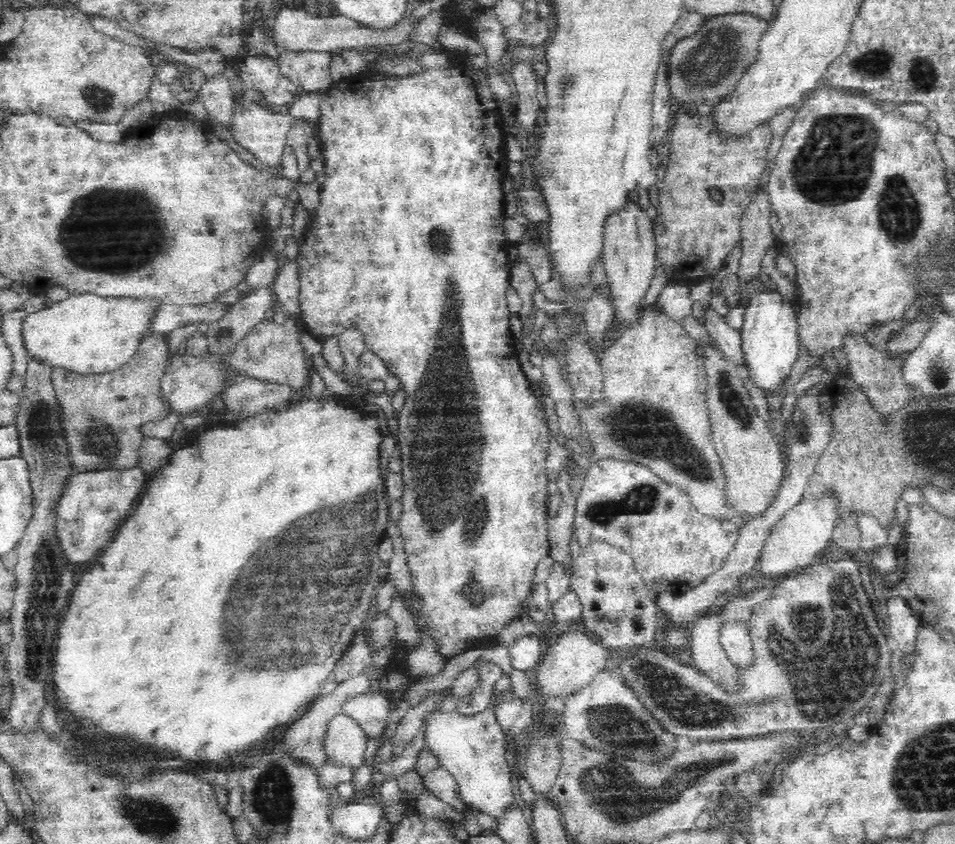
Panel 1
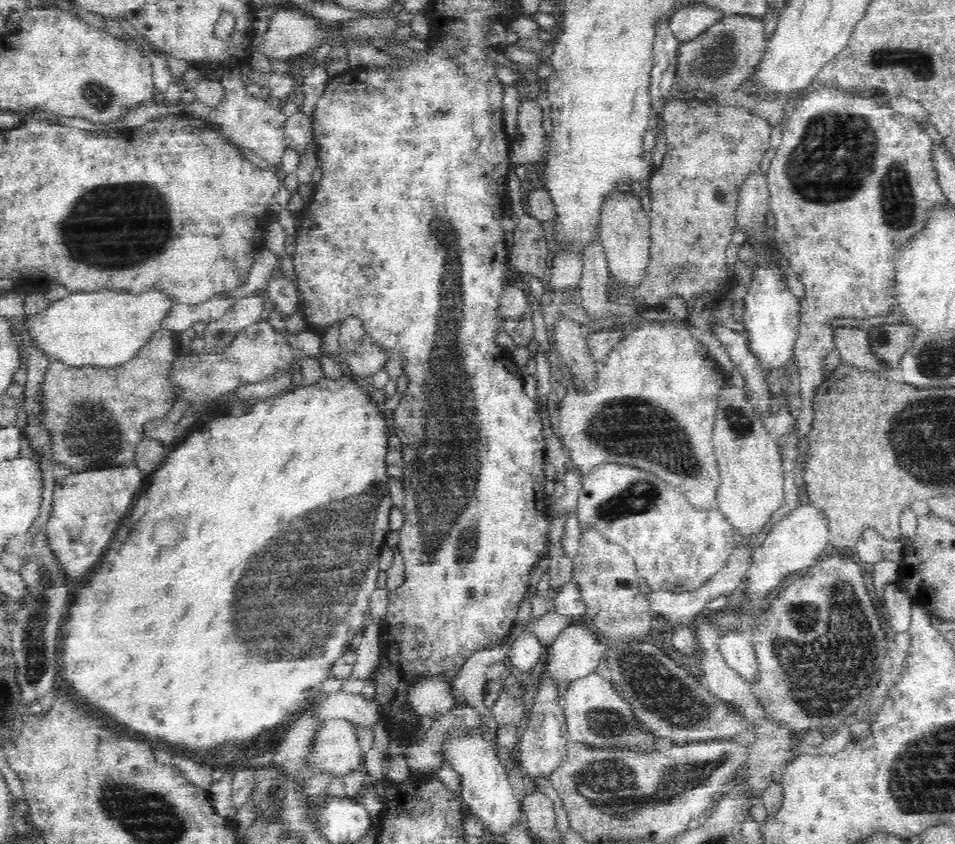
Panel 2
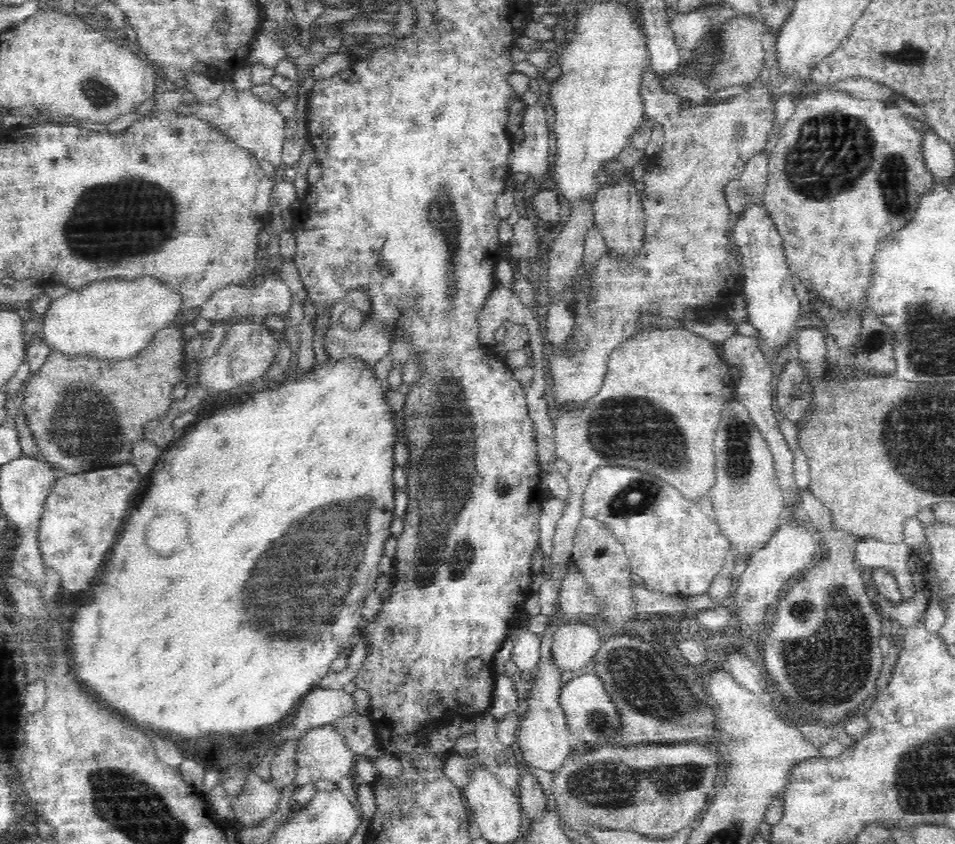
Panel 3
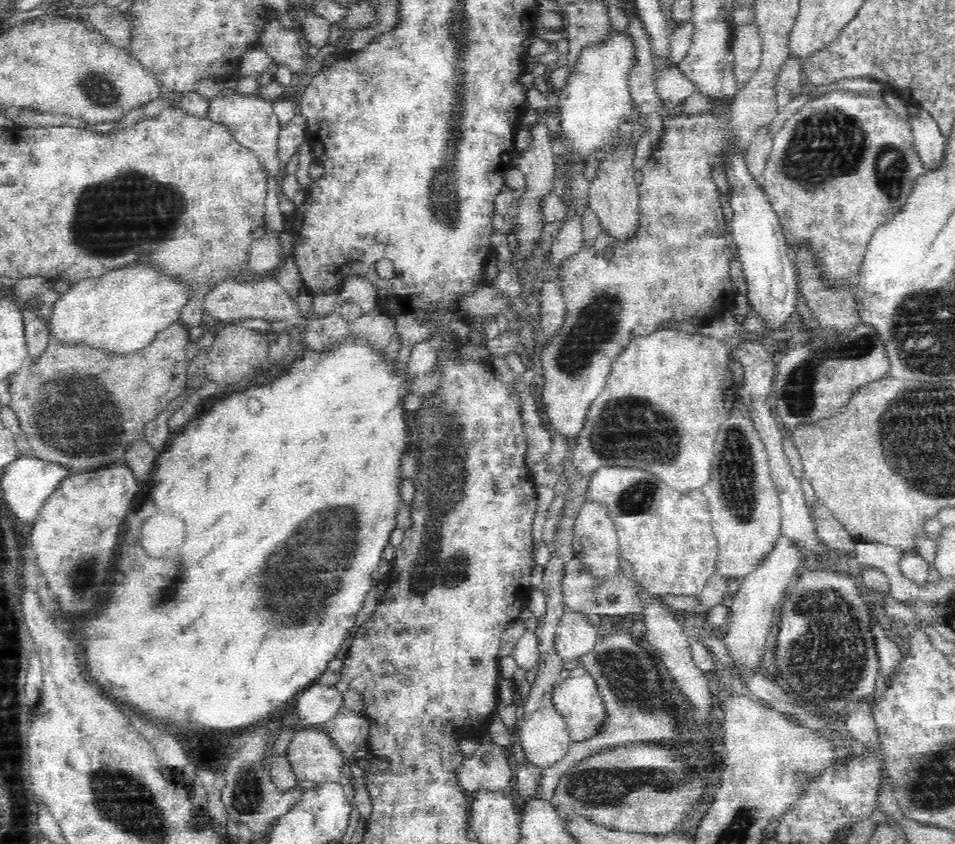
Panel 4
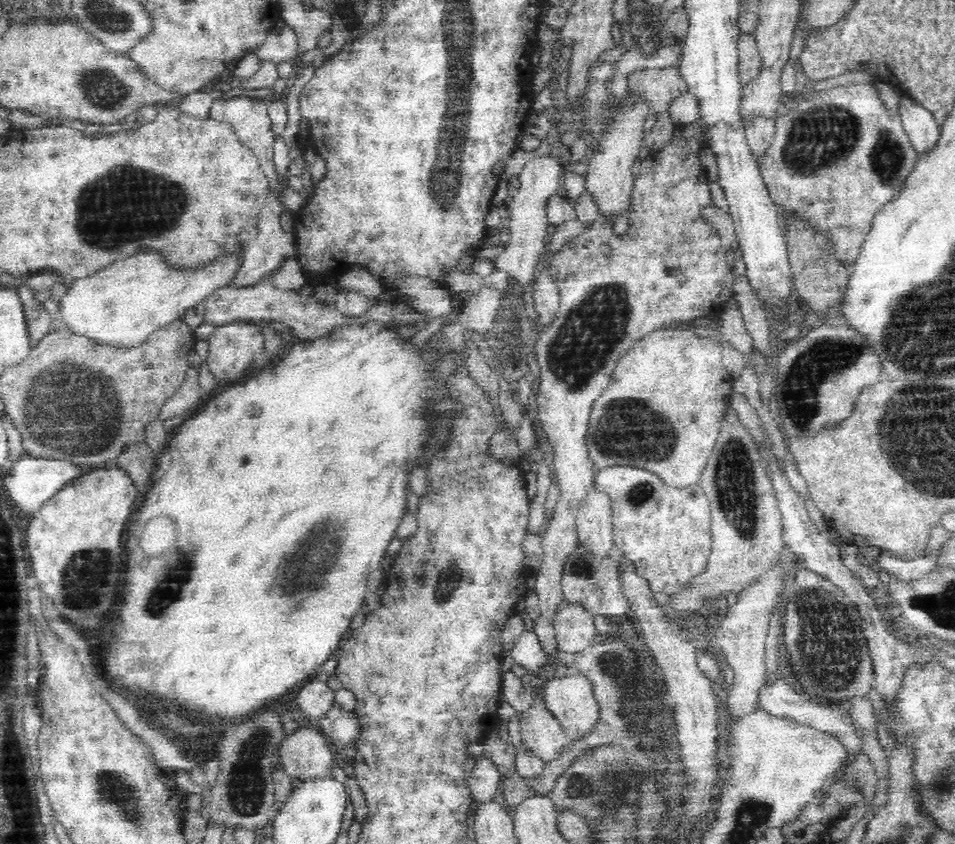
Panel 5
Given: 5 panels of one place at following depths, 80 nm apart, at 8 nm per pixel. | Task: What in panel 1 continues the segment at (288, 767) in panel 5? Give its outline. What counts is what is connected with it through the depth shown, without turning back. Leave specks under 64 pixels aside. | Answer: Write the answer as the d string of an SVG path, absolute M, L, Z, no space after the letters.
M337 714L329 721L322 741L326 764L336 768L359 768L365 762L368 740L358 723Z

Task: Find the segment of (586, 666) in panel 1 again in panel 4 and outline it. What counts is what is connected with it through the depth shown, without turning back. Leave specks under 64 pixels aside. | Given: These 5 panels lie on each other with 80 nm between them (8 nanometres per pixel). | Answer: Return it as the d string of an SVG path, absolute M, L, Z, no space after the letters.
M565 612L557 622L555 647L565 666L573 666L576 660L589 653L599 642L598 631L582 612Z

